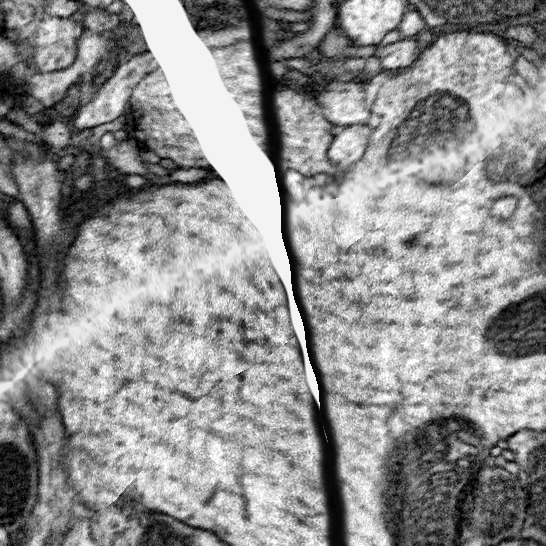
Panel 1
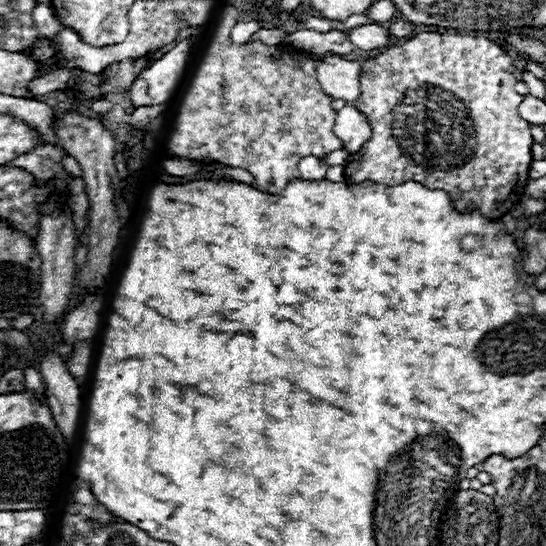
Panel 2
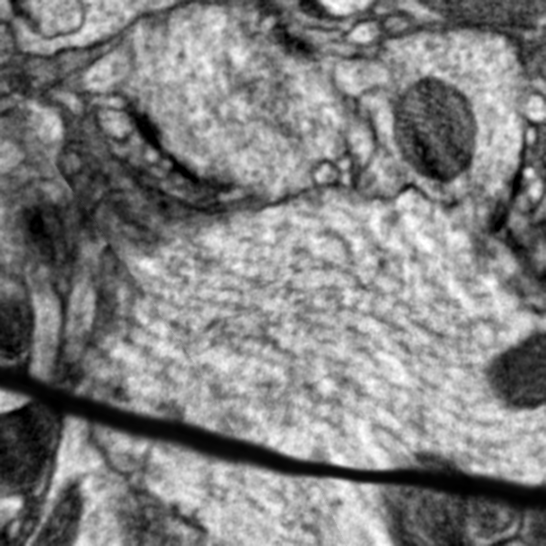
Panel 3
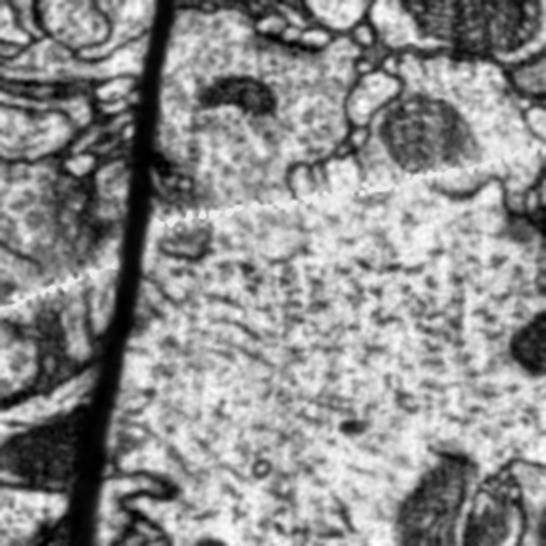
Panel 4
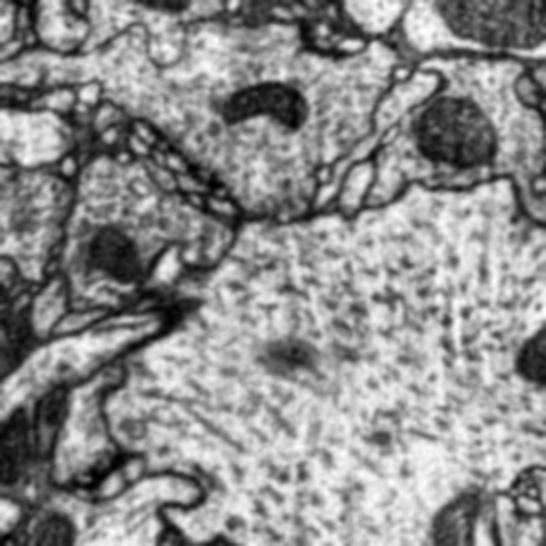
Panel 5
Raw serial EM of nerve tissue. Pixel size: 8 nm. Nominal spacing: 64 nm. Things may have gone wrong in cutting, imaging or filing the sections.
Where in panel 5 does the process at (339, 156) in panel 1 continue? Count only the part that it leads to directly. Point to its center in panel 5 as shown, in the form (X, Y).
(358, 180)

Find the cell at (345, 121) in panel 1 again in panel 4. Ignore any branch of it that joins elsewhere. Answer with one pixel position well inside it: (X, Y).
(375, 89)

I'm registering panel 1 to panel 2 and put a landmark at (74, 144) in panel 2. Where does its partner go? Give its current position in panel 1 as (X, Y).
(14, 169)

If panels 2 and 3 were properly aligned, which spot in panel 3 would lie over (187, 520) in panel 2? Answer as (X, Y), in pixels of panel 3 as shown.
(222, 504)

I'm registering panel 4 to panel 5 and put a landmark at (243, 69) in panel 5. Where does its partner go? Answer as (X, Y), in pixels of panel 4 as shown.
(215, 59)

